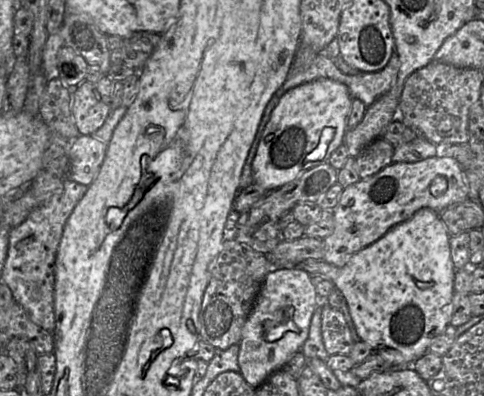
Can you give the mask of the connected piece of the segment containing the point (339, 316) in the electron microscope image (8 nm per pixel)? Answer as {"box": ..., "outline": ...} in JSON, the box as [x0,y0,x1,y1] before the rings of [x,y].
{"box":[321,303,355,356],"outline":[[[327,303],[321,308],[321,332],[327,353],[349,356],[355,342],[343,313]]]}

